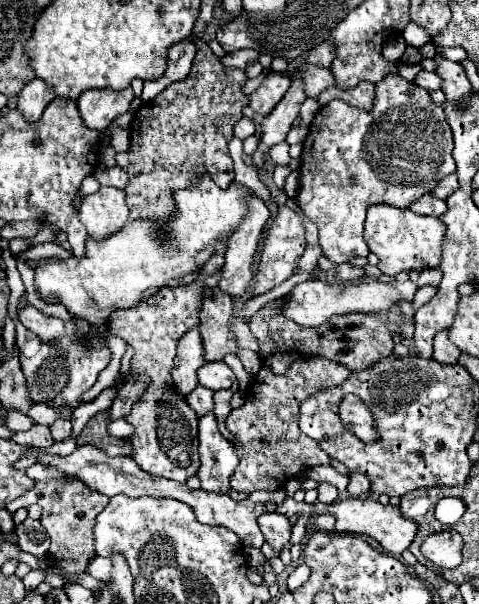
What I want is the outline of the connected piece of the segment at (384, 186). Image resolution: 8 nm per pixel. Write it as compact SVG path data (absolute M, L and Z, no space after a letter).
M389 74L379 84L375 84L375 100L369 112L349 106L343 100L331 100L319 108L309 126L309 134L299 158L297 204L319 228L319 244L323 248L323 254L335 264L349 262L357 256L367 256L367 244L363 240L363 222L367 208L381 202L397 208L407 208L411 202L431 192L439 180L455 172L455 160L451 152L453 136L443 108L431 100L427 90L397 74Z

